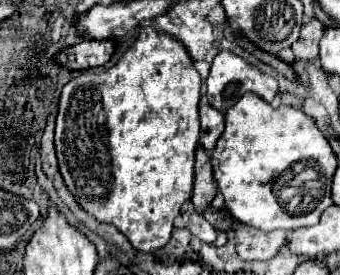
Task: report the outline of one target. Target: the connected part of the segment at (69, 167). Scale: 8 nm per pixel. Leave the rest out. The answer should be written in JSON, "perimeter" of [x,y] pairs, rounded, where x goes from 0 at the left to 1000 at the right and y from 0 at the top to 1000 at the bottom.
{"perimeter":[[[415,98],[409,135],[397,164],[344,222],[332,251],[297,258],[297,265],[268,265],[268,258],[238,258],[226,287],[203,295],[185,316],[179,367],[174,367],[174,418],[168,418],[168,462],[162,462],[162,542],[168,542],[168,585],[174,585],[174,622],[185,636],[185,658],[221,731],[238,745],[244,767],[256,767],[268,789],[279,789],[297,811],[326,811],[338,818],[374,869],[379,884],[421,920],[444,920],[456,905],[474,905],[491,891],[503,840],[509,840],[509,796],[526,782],[532,745],[562,716],[568,695],[568,571],[574,571],[574,535],[585,513],[585,382],[591,353],[591,280],[568,244],[568,222],[544,171],[503,142],[497,127],[468,127],[444,98]]]}

